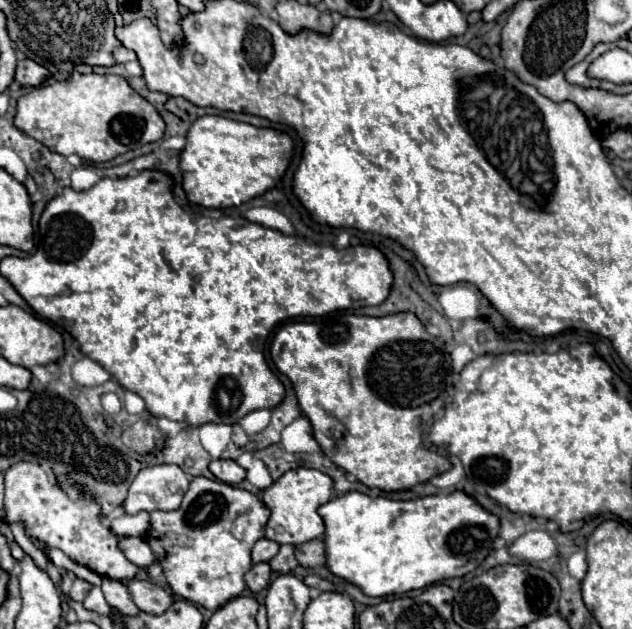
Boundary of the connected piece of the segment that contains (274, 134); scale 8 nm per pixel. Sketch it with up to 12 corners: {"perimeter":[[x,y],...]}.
{"perimeter":[[198,118],[180,156],[184,192],[240,206],[280,182],[290,134]]}

